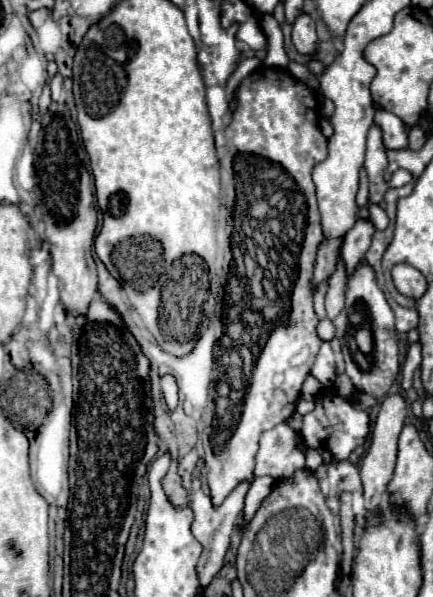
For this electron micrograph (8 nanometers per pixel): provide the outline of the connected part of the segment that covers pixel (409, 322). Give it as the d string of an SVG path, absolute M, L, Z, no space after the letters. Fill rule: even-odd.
M387 296L387 302L395 314L395 326L399 332L409 332L409 330L417 328L417 310L415 308L403 308L389 296Z

